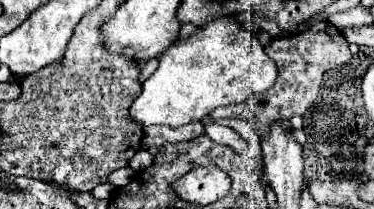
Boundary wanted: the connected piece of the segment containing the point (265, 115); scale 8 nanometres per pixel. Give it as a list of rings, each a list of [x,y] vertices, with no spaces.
[[[318,21],[308,31],[298,33],[298,35],[276,37],[264,49],[278,65],[278,79],[276,79],[274,87],[264,91],[264,93],[260,93],[260,95],[248,97],[240,105],[214,109],[210,113],[212,119],[218,119],[218,117],[246,117],[246,115],[254,113],[256,115],[256,131],[258,131],[260,137],[268,131],[268,125],[272,121],[284,119],[286,125],[290,127],[290,117],[292,115],[304,115],[312,107],[314,99],[318,97],[322,77],[330,69],[346,65],[350,61],[350,57],[352,57],[350,49],[348,49],[348,41],[344,39],[344,35],[334,25],[330,25],[326,21]]]

